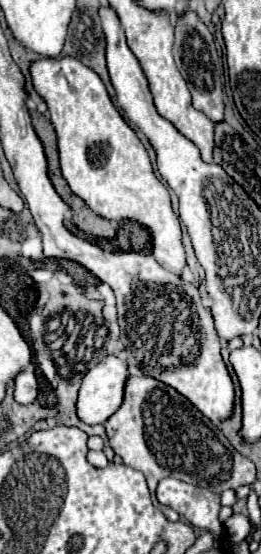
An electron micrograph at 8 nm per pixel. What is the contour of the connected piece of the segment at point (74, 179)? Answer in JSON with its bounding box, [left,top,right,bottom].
[29,55,185,269]

